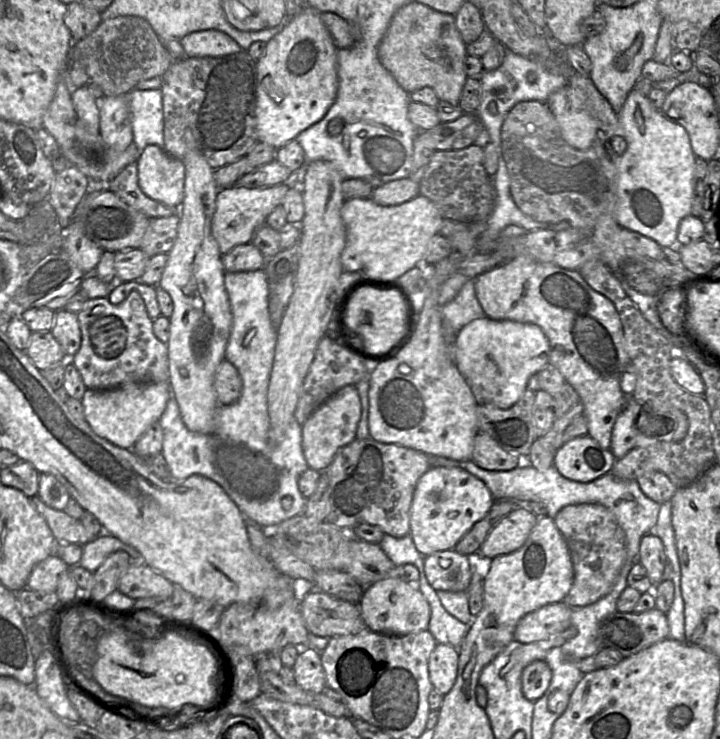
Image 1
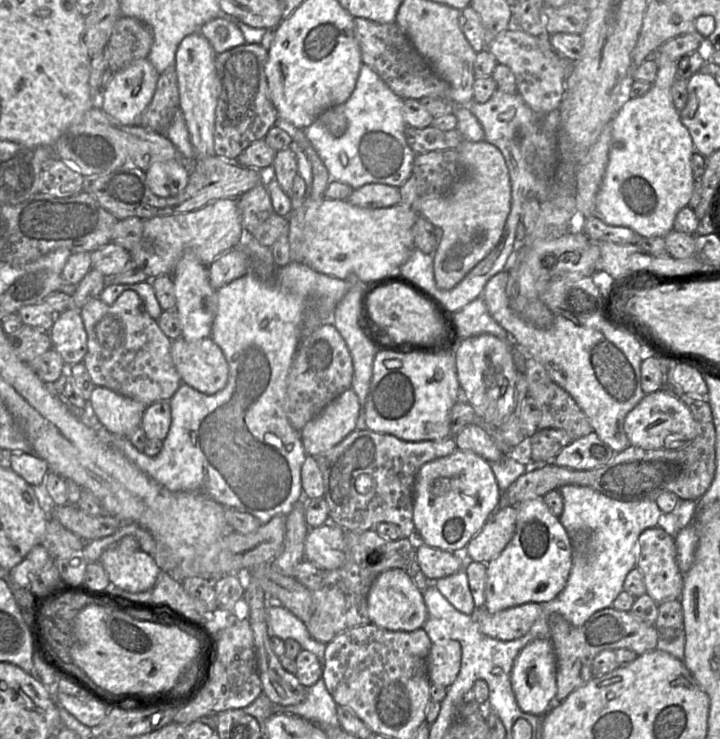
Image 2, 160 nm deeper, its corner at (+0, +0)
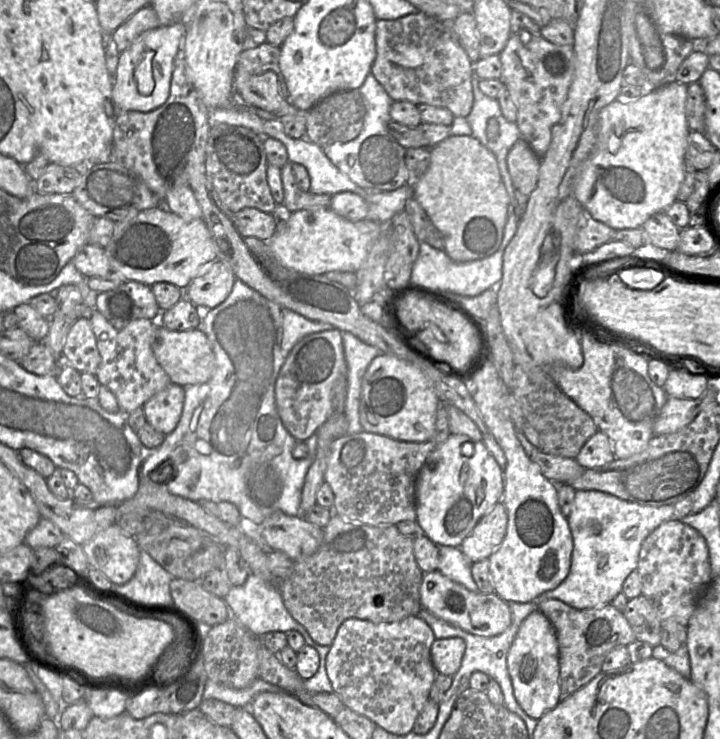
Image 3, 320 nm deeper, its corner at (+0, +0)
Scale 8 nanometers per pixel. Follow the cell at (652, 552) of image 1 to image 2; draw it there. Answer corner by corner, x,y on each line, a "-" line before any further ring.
656,526
644,530
637,541
637,568
643,575
648,594
658,605
667,601
680,600
684,575
680,572
676,561
675,537
662,527

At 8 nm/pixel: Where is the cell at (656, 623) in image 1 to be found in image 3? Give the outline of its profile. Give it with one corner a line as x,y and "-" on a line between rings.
548,599
541,602
538,609
549,619
557,634
561,701
602,672
603,661
610,651
617,647
627,647
636,641
631,626
623,613
611,604
579,610
561,600

